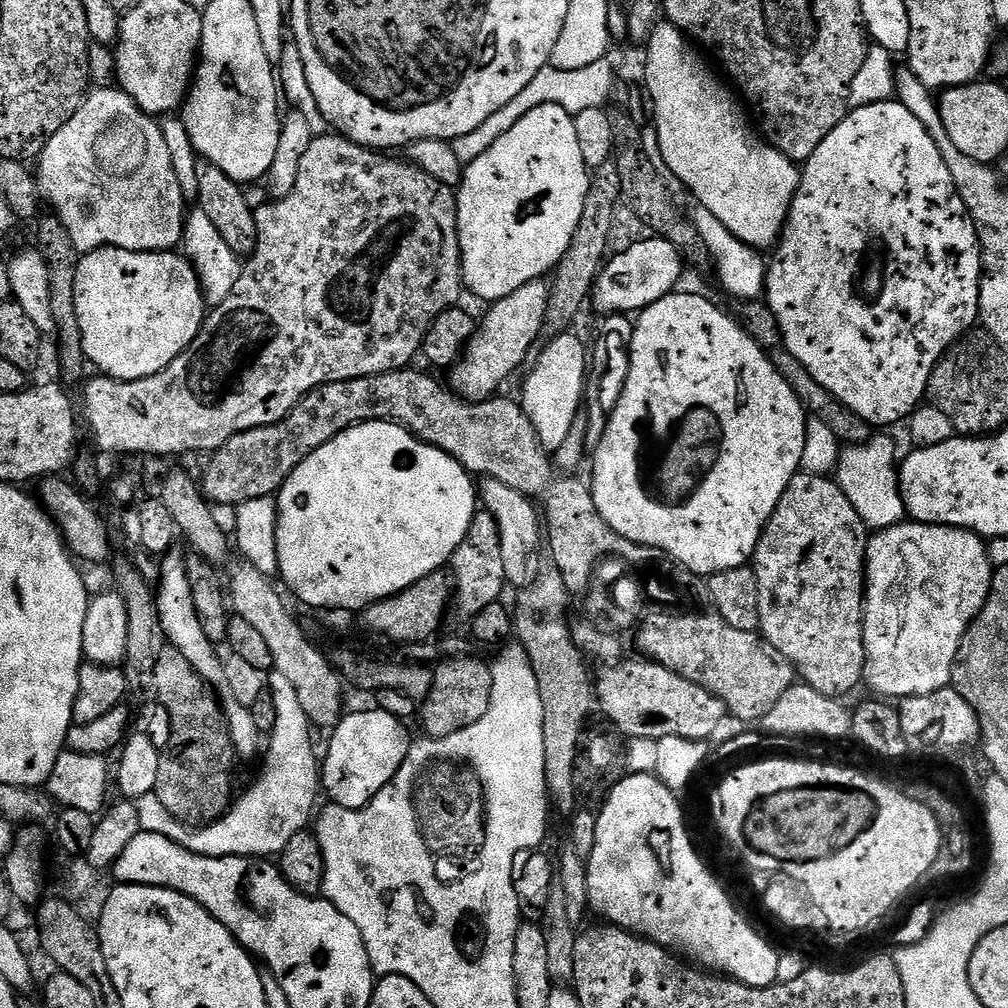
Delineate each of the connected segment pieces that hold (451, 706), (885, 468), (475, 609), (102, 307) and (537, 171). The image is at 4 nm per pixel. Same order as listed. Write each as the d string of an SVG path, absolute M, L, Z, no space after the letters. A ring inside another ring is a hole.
M460 654L455 658L444 658L435 665L432 677L434 686L430 694L418 708L418 721L425 728L429 737L458 734L458 730L466 730L466 726L474 726L482 714L490 706L490 690L492 689L492 669L487 663L475 660L469 654Z
M873 435L865 444L845 447L836 464L834 479L842 494L850 500L850 506L858 512L865 526L872 530L903 524L906 520L904 503L900 494L898 455L896 444L888 436Z
M477 511L468 537L458 546L450 561L450 575L454 581L454 612L471 621L472 617L486 610L486 606L497 603L501 599L506 581L502 570L502 542L496 529L496 520L489 512Z
M99 248L83 253L78 278L74 278L74 306L78 310L78 326L82 330L87 363L119 381L145 380L170 366L170 362L194 342L206 315L204 291L200 288L196 269L183 255L172 250L131 252L121 248Z
M553 104L530 110L482 158L474 158L474 162L467 164L460 179L456 217L465 289L480 300L495 302L514 294L514 290L522 290L530 282L544 280L548 271L549 275L559 267L571 246L590 186L590 170L582 158L573 113Z

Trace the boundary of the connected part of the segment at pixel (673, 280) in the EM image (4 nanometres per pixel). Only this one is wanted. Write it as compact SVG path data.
M659 238L638 242L630 250L612 256L603 265L596 279L594 302L604 314L636 314L658 302L664 296L671 296L680 280L680 252L668 240Z

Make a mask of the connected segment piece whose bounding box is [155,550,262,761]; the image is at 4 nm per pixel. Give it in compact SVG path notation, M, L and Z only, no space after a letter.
M173 550L159 561L160 588L155 589L156 613L160 616L160 630L165 640L171 647L176 648L194 666L194 670L207 682L213 690L218 690L223 697L222 707L224 716L228 719L228 729L232 745L237 757L241 761L252 760L262 752L262 734L254 724L251 709L242 706L230 696L230 686L226 686L226 670L224 660L219 656L217 645L206 638L206 630L202 630L202 622L198 622L198 614L194 610L194 594L190 590L190 578L186 576L186 556L179 550Z

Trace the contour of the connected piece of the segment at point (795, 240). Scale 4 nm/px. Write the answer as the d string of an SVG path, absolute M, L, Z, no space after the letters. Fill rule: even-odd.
M895 98L877 104L853 107L847 118L826 138L826 142L822 142L822 146L814 150L814 154L803 165L800 185L788 211L788 223L780 233L779 241L774 248L775 252L776 257L770 260L766 268L766 303L780 327L782 347L790 354L794 354L794 358L798 358L798 362L802 362L806 370L810 370L810 378L814 378L818 386L830 390L830 394L834 394L834 398L842 402L842 406L854 410L858 418L873 426L896 424L899 420L900 423L907 421L908 417L921 407L928 390L930 374L936 369L936 363L961 336L973 331L980 315L982 253L980 239L976 236L976 227L968 217L962 198L956 195L950 170L947 169L934 138L927 132L926 124L918 122L918 118L914 118L914 114L910 114L910 110L906 110L906 106L902 106ZM884 235L892 236L892 260L896 264L904 264L904 280L889 279L883 285L882 298L869 302L863 295L858 294L858 277L862 272L860 259L863 258L868 243L875 236Z

